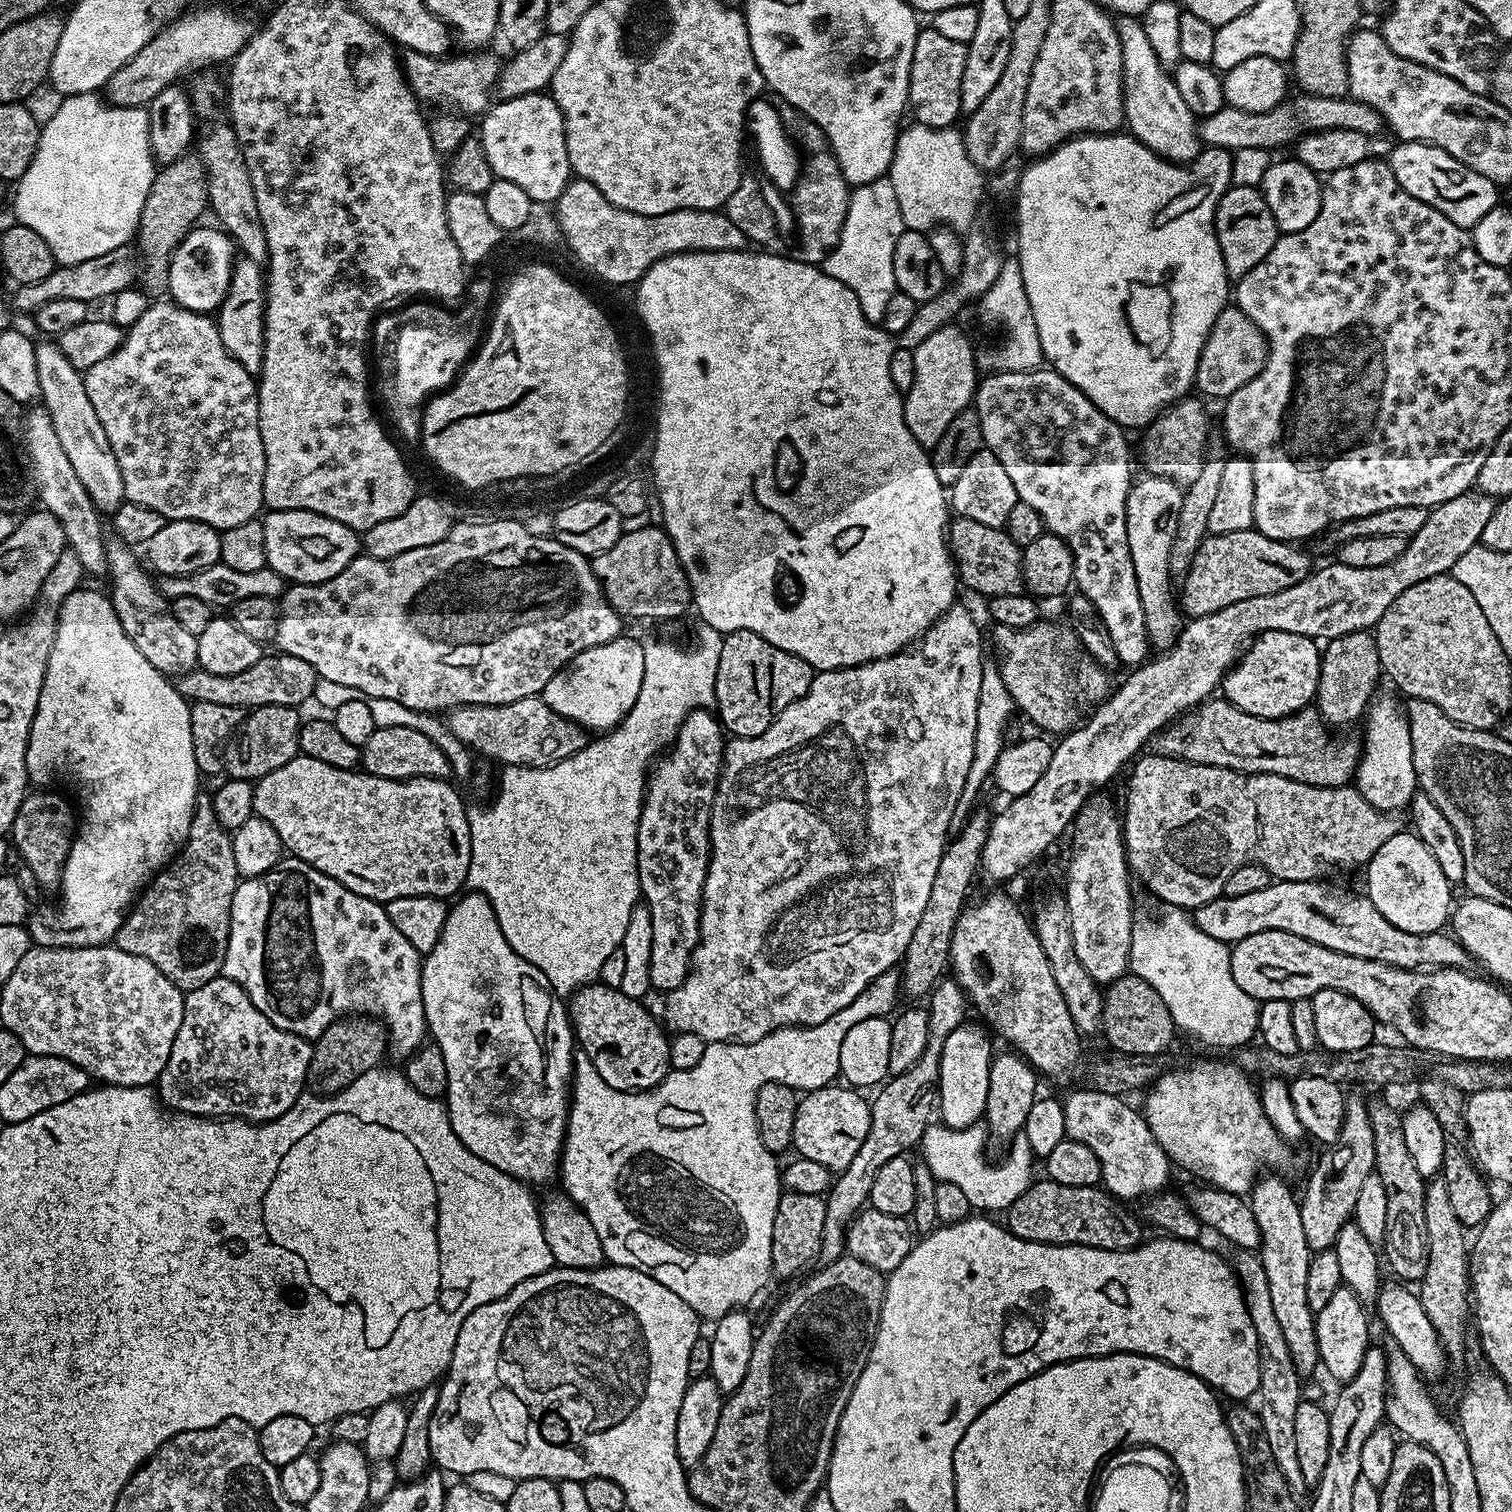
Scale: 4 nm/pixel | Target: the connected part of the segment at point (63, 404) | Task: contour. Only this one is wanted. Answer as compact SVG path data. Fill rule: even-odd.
M44 343L48 344L36 344L36 369L42 406L50 414L58 442L62 442L66 458L70 458L70 466L74 466L74 474L78 474L78 482L86 486L86 494L90 494L101 513L111 514L126 500L118 458L114 458L114 450L110 450L110 438L106 438L106 430L102 430L98 414L94 414L94 405L86 395L83 375L70 366L70 358L62 354L59 343Z

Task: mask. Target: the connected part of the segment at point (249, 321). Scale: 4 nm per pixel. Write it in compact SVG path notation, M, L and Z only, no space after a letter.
M241 255L232 265L230 286L218 309L218 323L222 346L250 373L259 373L264 357L264 301L266 299L266 272L258 262Z

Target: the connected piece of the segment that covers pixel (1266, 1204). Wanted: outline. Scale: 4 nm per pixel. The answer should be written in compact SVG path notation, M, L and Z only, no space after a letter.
M1261 1175L1253 1184L1250 1193L1250 1203L1254 1218L1258 1218L1260 1231L1258 1255L1266 1270L1266 1282L1270 1282L1274 1318L1278 1318L1278 1326L1282 1326L1286 1346L1290 1346L1290 1358L1294 1358L1294 1366L1301 1377L1308 1378L1315 1368L1321 1367L1316 1318L1306 1302L1306 1274L1310 1272L1314 1253L1302 1230L1302 1214L1297 1193L1292 1193L1287 1182L1276 1176L1279 1175Z

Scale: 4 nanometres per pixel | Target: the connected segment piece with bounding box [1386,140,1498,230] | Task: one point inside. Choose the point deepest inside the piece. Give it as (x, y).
(1425, 171)

